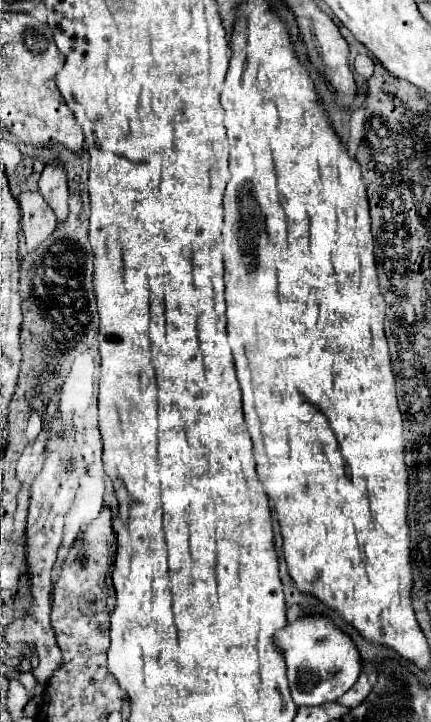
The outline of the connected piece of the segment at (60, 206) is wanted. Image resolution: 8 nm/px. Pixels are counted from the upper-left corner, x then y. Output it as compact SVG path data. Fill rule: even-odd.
M50 161L44 167L38 187L48 205L54 209L58 223L62 223L68 217L68 177L60 161Z

